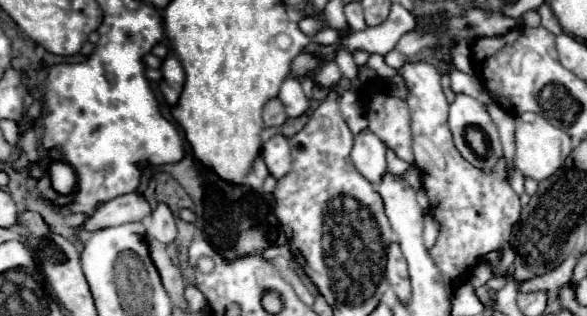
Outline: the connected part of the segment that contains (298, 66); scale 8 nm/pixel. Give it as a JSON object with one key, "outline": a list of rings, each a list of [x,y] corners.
{"outline":[[[301,53],[301,55],[297,55],[297,57],[293,59],[291,73],[293,73],[293,75],[305,75],[305,73],[309,73],[311,69],[315,69],[315,67],[317,67],[319,59],[321,59],[321,57],[315,57],[315,55]]]}

